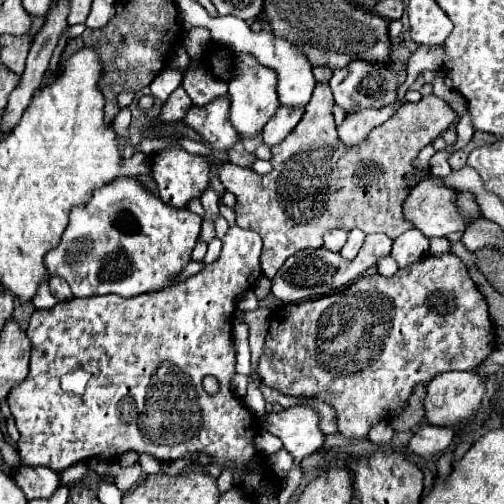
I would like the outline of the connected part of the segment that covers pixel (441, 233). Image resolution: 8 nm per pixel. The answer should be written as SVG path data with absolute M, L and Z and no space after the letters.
M430 175L428 179L424 179L412 187L412 191L404 203L404 215L426 237L448 237L454 231L466 231L474 223L474 219L468 219L460 213L460 209L456 205L458 195L460 195L460 191L456 191L454 187L448 187L440 177Z

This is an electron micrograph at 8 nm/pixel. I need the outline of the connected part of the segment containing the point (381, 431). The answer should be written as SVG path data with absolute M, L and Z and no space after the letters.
M382 419L376 425L372 425L372 429L368 433L370 441L374 441L374 443L388 443L392 439L392 435L394 435L394 431L392 431L388 419Z

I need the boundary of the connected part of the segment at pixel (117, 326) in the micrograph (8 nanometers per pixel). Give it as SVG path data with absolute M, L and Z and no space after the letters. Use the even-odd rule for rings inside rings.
M234 225L226 231L222 243L224 247L218 261L206 265L184 283L136 295L132 299L124 299L120 295L70 299L48 311L36 311L32 315L30 327L26 329L26 335L32 341L30 371L24 383L12 387L8 395L8 403L20 431L18 455L22 463L64 471L92 457L118 459L126 451L148 453L164 463L178 461L190 453L210 453L212 463L228 467L234 473L236 485L246 487L250 495L260 495L272 487L270 479L274 479L274 473L268 469L268 465L258 465L266 463L266 459L252 447L252 413L242 407L244 403L240 403L230 387L230 379L236 373L232 315L236 309L236 297L250 289L260 277L262 239L256 231ZM76 369L84 369L92 375L82 395L66 393L60 387L62 375ZM206 375L218 379L220 389L216 395L208 395L204 391L202 379Z

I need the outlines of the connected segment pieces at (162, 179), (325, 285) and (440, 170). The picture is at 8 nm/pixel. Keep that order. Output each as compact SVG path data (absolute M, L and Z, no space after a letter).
M170 147L170 149L162 149L162 151L154 153L150 159L150 169L152 169L152 179L158 185L160 199L176 209L184 209L190 199L200 197L202 191L208 187L210 165L206 163L204 157L190 155L182 147Z
M372 233L366 235L366 241L358 253L358 257L354 261L346 261L340 257L340 253L332 253L328 249L306 249L306 251L298 251L296 255L292 255L282 269L278 271L278 275L272 281L272 295L276 299L280 299L282 303L298 303L298 301L308 301L308 299L316 299L322 295L328 295L340 287L350 285L354 279L358 279L368 267L376 265L380 257L388 255L392 247L392 239L388 235L382 233Z
M443 149L437 151L433 157L430 159L429 165L430 170L433 170L433 173L438 176L446 175L449 170L449 173L452 172L452 168L448 163L448 158L450 157L450 152Z

